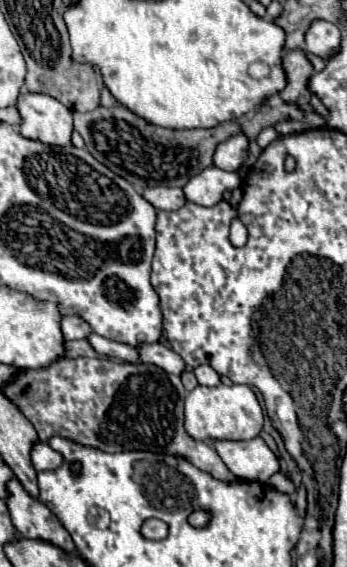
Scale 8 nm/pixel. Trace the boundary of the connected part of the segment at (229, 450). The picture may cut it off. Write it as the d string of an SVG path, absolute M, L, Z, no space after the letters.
M262 437L250 441L214 441L210 445L218 451L226 467L240 479L266 483L274 473L278 473L280 465Z

